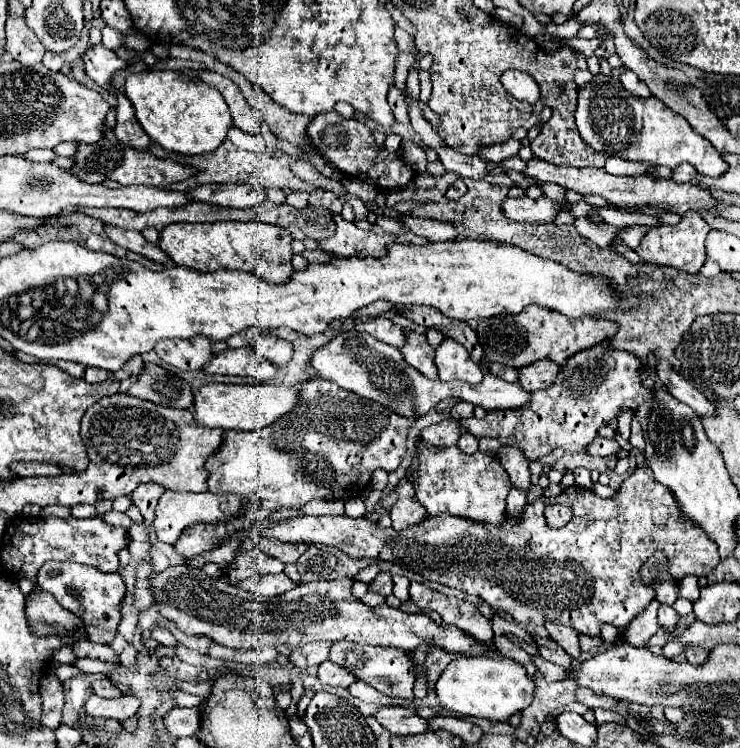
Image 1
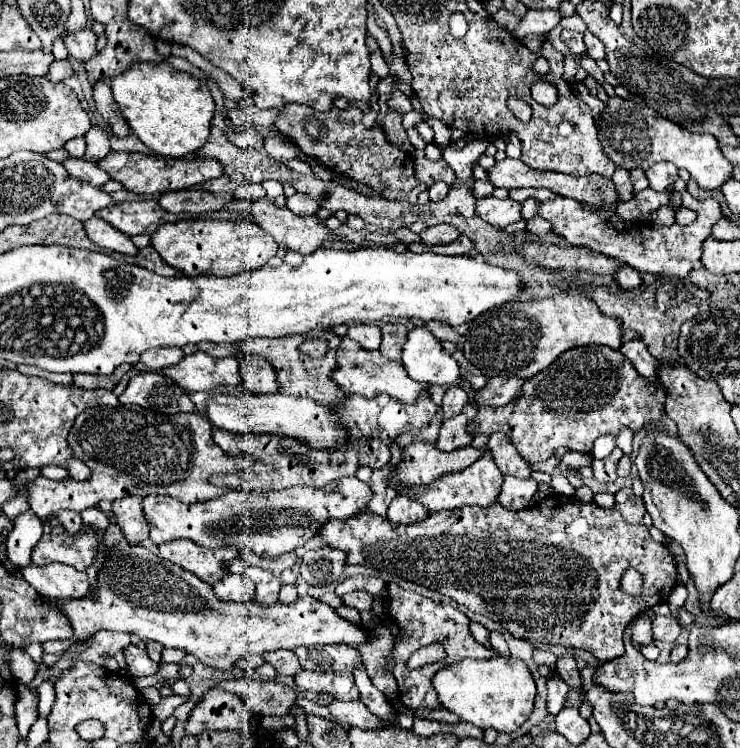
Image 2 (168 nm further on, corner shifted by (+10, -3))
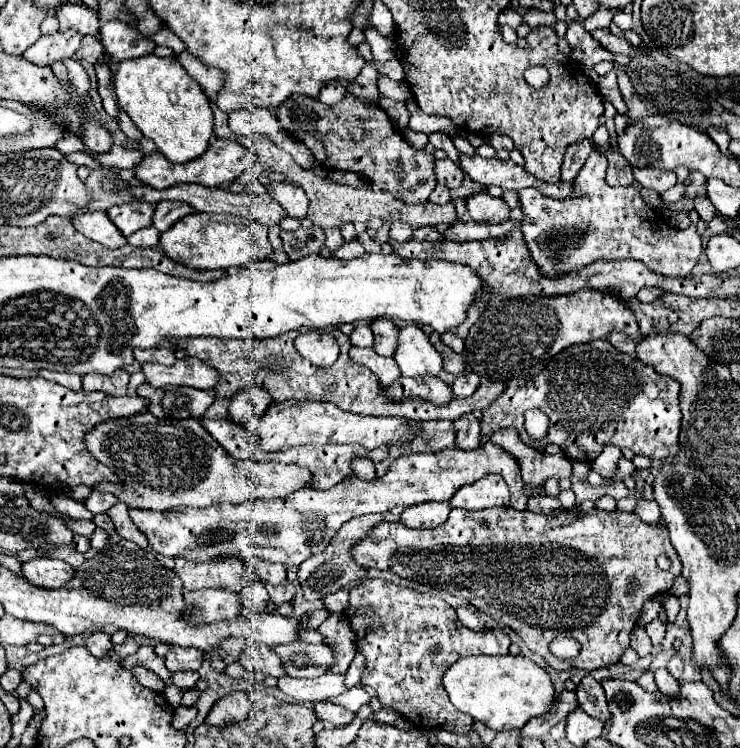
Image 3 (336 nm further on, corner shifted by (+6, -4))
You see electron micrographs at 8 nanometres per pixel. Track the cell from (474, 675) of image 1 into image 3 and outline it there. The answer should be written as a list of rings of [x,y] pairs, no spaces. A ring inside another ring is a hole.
[[[471,656],[461,658],[447,668],[443,676],[445,692],[451,704],[483,722],[495,732],[523,728],[531,718],[543,716],[553,704],[553,684],[543,668],[525,656]]]

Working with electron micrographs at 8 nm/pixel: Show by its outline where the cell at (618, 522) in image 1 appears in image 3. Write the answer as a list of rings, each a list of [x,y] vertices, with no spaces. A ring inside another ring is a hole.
[[[511,506],[479,512],[453,508],[449,520],[433,530],[411,530],[401,522],[381,522],[369,536],[365,536],[365,540],[361,540],[361,544],[357,544],[357,548],[353,548],[353,560],[363,568],[389,568],[401,578],[417,580],[439,590],[443,588],[445,592],[467,600],[479,612],[489,614],[499,626],[515,630],[527,648],[541,654],[549,666],[583,668],[589,672],[613,666],[621,660],[623,652],[629,648],[629,634],[635,628],[643,602],[669,592],[675,576],[681,574],[681,560],[663,526],[649,526],[635,512],[605,512],[599,508],[593,508],[591,512],[561,510],[551,516],[529,510],[519,512]],[[661,554],[671,560],[667,572],[657,566]],[[629,580],[637,580],[639,584],[635,594],[627,592]],[[559,636],[575,638],[581,644],[577,658],[561,660],[549,650],[551,640]]]

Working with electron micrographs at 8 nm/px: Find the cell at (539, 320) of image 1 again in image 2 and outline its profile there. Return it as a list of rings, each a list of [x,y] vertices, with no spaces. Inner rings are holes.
[[[559,293],[547,299],[525,299],[489,309],[469,323],[463,355],[487,377],[531,379],[549,367],[563,351],[579,345],[621,347],[621,321],[599,311],[585,295]]]

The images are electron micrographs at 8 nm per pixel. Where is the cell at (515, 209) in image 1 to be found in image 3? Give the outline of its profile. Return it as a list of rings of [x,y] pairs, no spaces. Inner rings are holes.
[[[477,192],[467,200],[467,210],[471,220],[475,222],[487,222],[487,224],[499,224],[505,222],[511,214],[511,208],[495,196],[489,196],[487,192]]]

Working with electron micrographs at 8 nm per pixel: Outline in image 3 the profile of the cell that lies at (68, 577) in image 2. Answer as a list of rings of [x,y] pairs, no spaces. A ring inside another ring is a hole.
[[[35,558],[23,564],[23,576],[33,586],[55,590],[73,580],[73,568],[57,558]]]

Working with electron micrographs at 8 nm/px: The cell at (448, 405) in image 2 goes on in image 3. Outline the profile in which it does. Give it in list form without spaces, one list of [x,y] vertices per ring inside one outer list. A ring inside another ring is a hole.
[[[475,372],[461,374],[461,376],[455,378],[451,388],[453,388],[453,398],[457,398],[457,396],[461,396],[461,398],[471,396],[479,388],[479,376]]]

